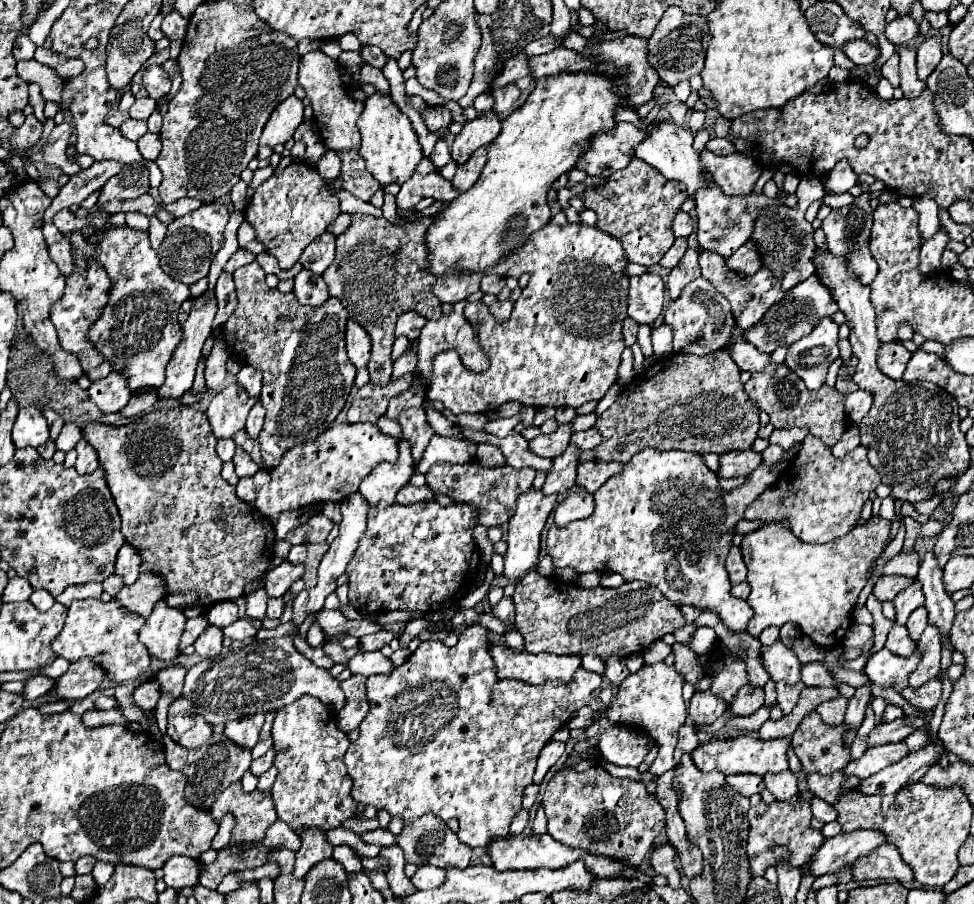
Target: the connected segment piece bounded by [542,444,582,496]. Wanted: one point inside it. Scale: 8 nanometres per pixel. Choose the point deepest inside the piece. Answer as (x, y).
(561, 478)

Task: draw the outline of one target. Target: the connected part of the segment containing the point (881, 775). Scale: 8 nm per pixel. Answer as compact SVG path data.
M926 744L922 750L918 752L912 752L908 754L906 758L902 758L900 762L880 770L878 774L866 778L866 780L860 780L858 784L858 790L862 794L868 794L868 796L874 796L874 794L896 794L900 790L900 786L922 766L934 762L938 756L944 754L944 746L938 744Z

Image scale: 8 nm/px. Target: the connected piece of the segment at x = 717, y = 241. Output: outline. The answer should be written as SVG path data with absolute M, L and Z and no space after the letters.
M702 168L704 180L708 182L704 190L696 190L696 216L698 216L698 242L702 250L714 250L722 256L732 256L746 240L752 238L752 230L756 218L760 218L762 208L770 208L776 204L784 204L784 194L778 192L774 198L764 194L750 194L750 196L726 196L708 176L708 170Z

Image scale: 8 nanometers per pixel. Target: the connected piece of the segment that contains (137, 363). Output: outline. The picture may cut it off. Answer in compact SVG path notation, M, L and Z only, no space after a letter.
M112 228L102 234L98 246L86 242L80 234L72 234L72 252L78 266L86 266L84 256L94 256L112 280L110 300L100 320L90 328L90 340L96 350L128 376L130 390L160 388L164 384L164 370L174 348L180 342L182 328L178 324L178 310L190 298L190 288L184 282L164 274L158 254L152 250L148 234L132 228Z

